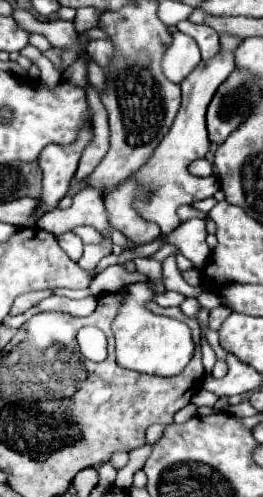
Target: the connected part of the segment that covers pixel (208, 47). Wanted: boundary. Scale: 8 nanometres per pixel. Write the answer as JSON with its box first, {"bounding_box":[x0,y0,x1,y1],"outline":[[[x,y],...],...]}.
{"bounding_box":[177,21,221,60],"outline":[[[181,21],[177,25],[177,29],[191,35],[197,41],[197,45],[201,49],[202,60],[209,60],[221,53],[219,35],[209,25],[197,25],[197,23],[191,23],[191,21]]]}

